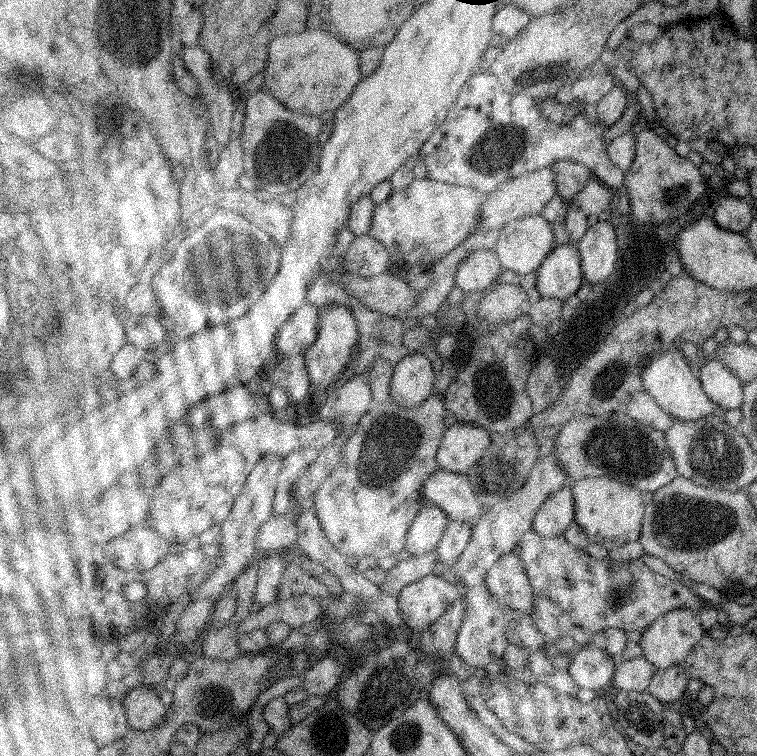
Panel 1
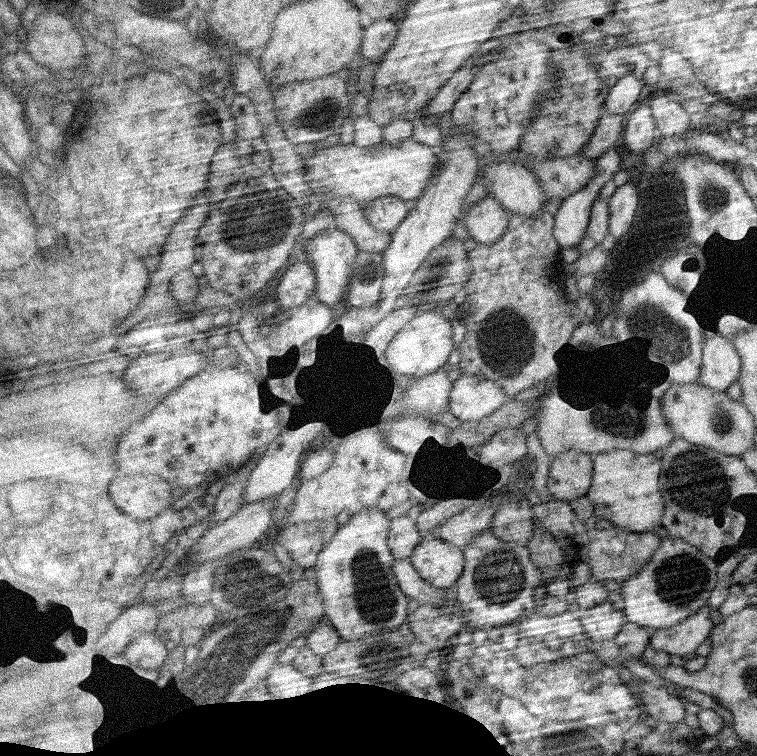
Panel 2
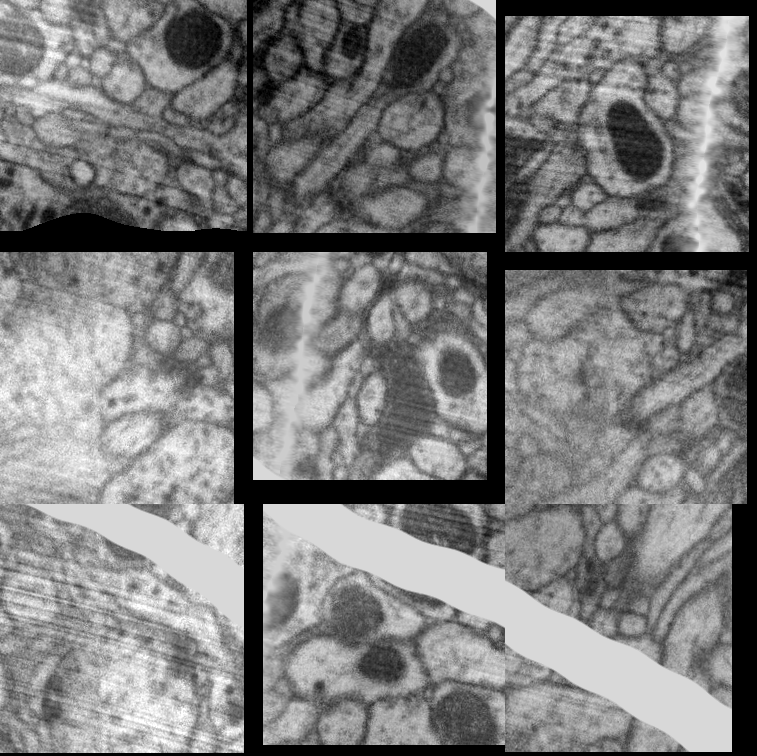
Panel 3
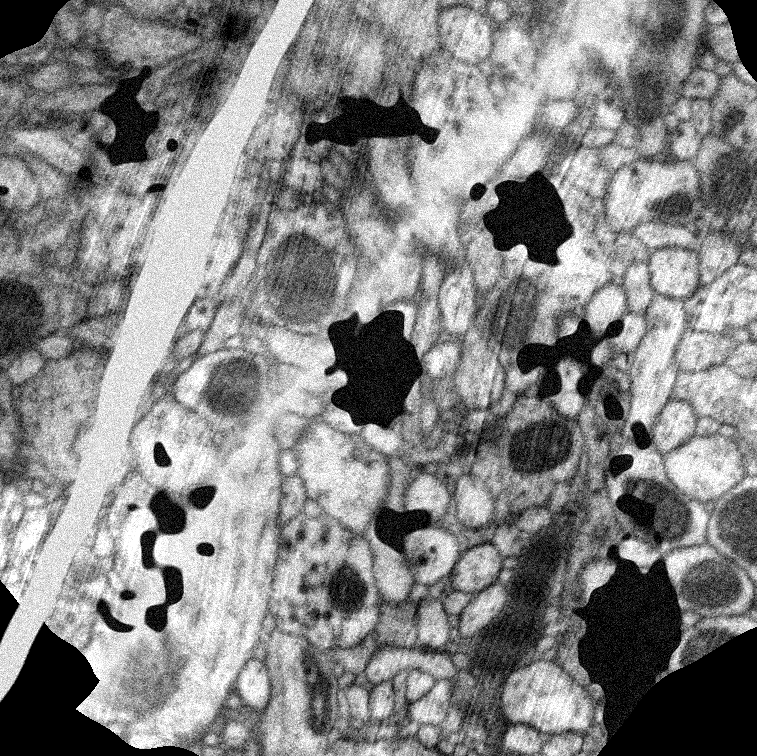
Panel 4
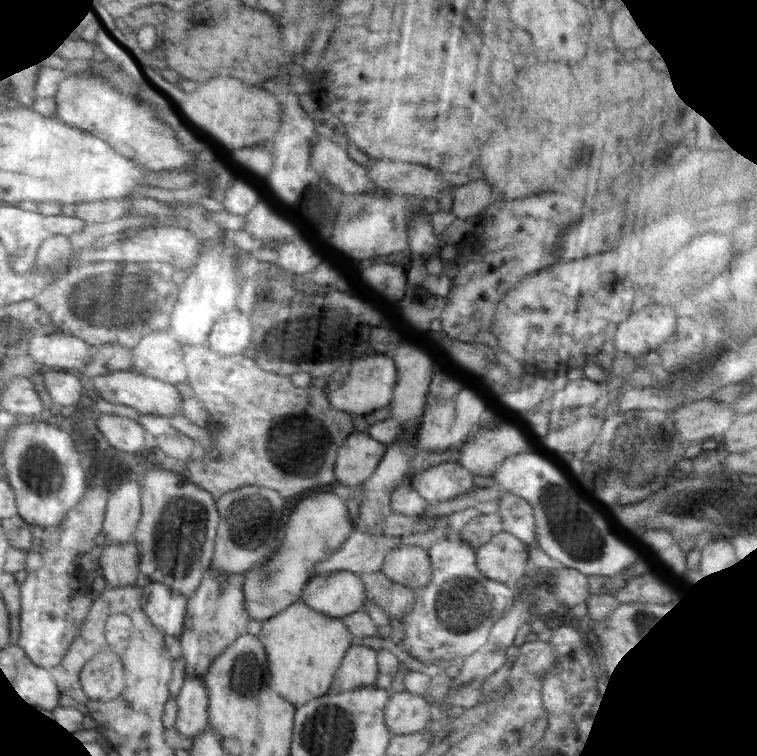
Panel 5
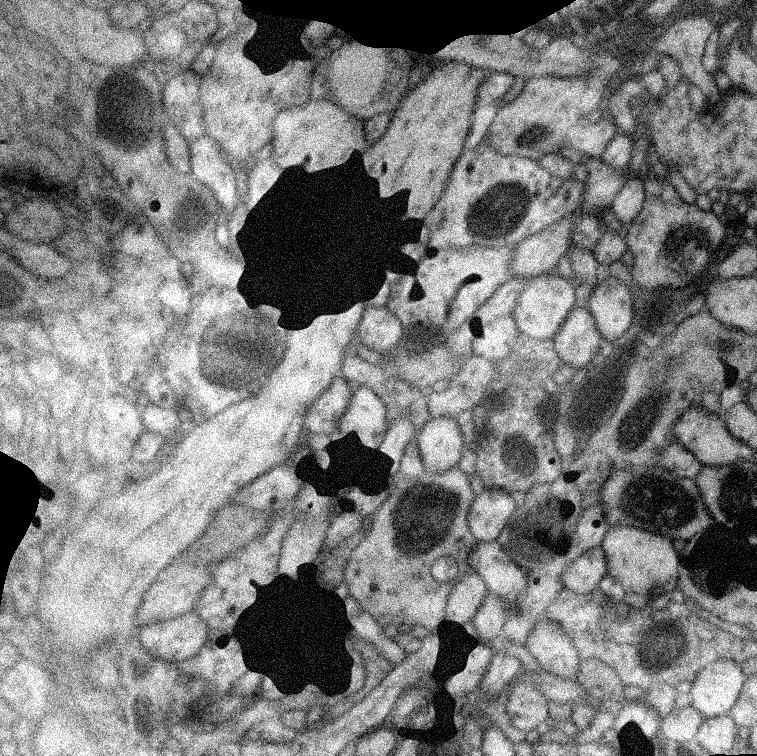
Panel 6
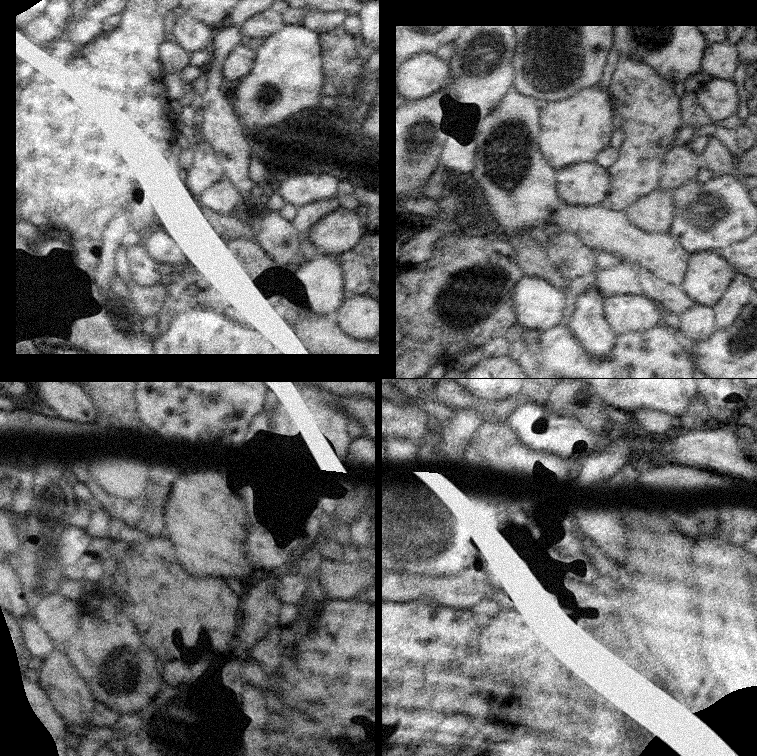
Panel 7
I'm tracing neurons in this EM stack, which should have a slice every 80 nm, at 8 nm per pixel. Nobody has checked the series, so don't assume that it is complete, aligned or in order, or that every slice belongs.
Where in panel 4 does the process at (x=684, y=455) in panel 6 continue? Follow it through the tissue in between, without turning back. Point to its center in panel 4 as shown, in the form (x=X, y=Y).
(x=628, y=549)

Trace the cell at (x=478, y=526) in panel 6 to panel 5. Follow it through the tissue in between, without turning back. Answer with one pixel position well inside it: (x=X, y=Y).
(x=358, y=458)

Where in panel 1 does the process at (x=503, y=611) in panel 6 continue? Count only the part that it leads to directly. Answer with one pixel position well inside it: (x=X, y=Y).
(x=456, y=540)

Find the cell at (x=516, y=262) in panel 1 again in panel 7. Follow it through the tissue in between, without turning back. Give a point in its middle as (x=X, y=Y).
(x=320, y=283)

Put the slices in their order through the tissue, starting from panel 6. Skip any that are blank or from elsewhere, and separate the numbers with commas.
6, 1, 4, 7, 2, 3, 5

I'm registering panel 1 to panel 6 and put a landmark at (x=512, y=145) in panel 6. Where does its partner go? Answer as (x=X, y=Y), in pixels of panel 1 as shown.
(x=513, y=85)

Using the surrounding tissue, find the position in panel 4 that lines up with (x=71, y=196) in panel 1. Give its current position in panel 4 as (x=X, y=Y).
(x=107, y=173)

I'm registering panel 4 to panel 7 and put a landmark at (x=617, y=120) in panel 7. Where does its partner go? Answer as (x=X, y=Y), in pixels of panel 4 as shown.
(x=741, y=438)

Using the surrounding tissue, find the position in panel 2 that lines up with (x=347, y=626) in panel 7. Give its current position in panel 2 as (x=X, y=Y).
(x=194, y=142)

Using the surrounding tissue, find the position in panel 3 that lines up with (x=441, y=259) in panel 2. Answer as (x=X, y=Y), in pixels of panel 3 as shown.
(x=425, y=37)

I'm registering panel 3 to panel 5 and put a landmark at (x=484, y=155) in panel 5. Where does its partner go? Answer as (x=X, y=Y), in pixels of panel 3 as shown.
(x=121, y=316)

